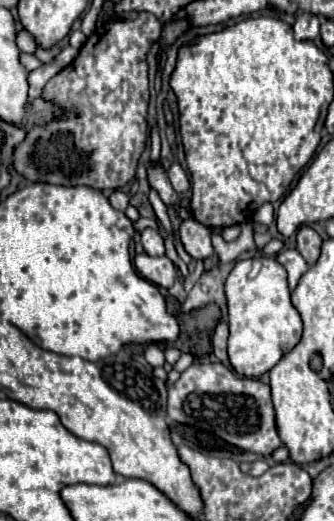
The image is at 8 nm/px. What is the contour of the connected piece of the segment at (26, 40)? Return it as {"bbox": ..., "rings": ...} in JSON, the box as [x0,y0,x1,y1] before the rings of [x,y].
{"bbox":[18,29,38,55],"rings":[[[22,29],[22,31],[18,31],[18,47],[20,47],[20,51],[34,55],[36,49],[38,49],[38,43],[36,43],[34,35],[30,35],[28,31]]]}

